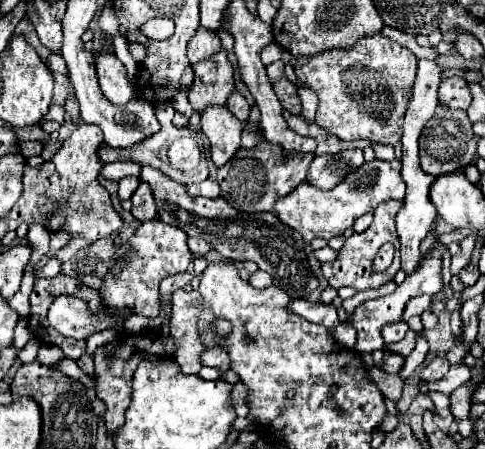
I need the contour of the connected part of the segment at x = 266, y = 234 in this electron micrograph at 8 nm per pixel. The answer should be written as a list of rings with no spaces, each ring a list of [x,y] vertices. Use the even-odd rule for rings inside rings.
[[[143,166],[139,180],[151,186],[155,204],[157,204],[157,220],[179,226],[193,238],[201,238],[227,260],[233,262],[255,262],[259,270],[267,272],[279,286],[285,290],[293,300],[295,298],[307,298],[317,288],[317,278],[313,278],[313,272],[309,270],[307,256],[305,256],[305,242],[299,238],[299,232],[291,230],[275,214],[239,214],[233,210],[223,198],[209,200],[204,197],[193,197],[187,194],[185,185],[171,180],[161,170],[155,170],[151,166]]]

